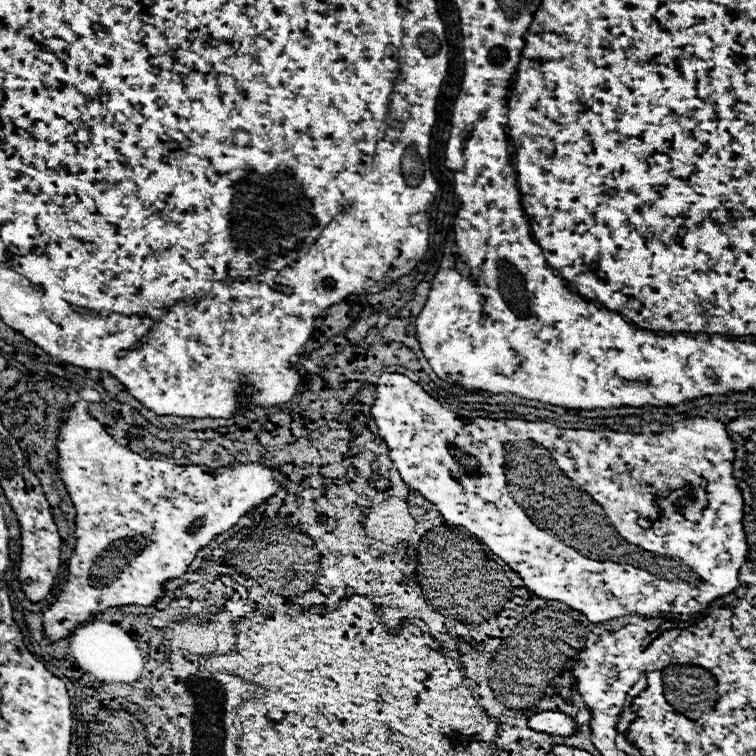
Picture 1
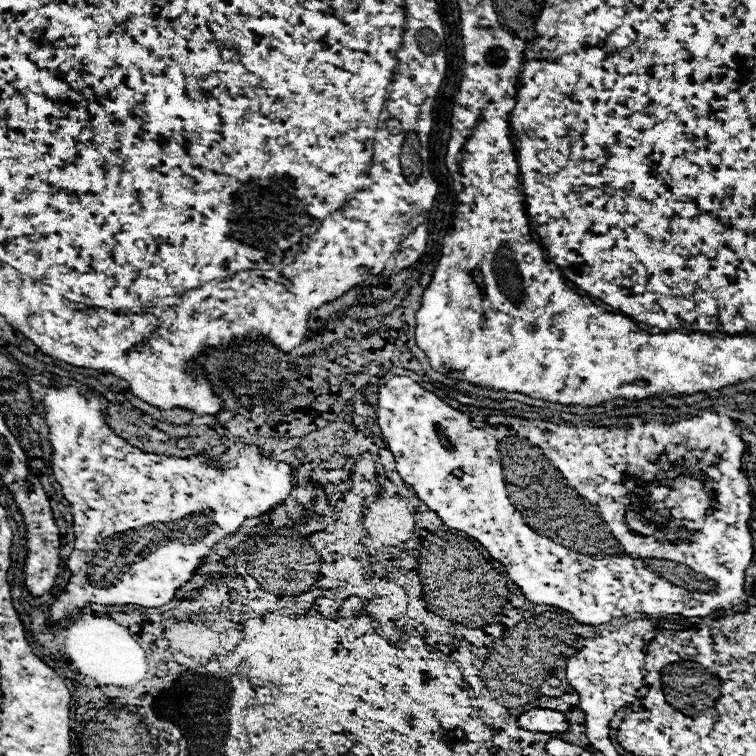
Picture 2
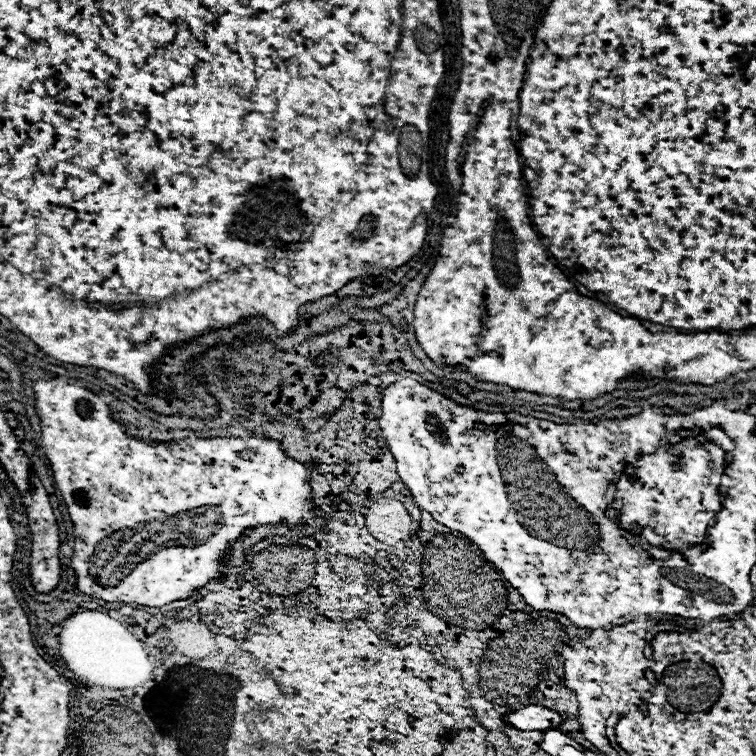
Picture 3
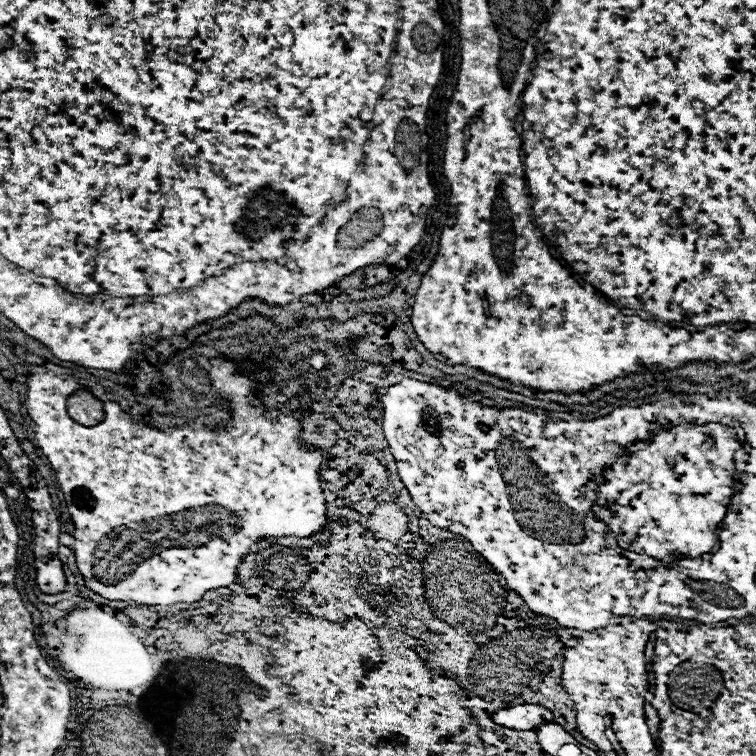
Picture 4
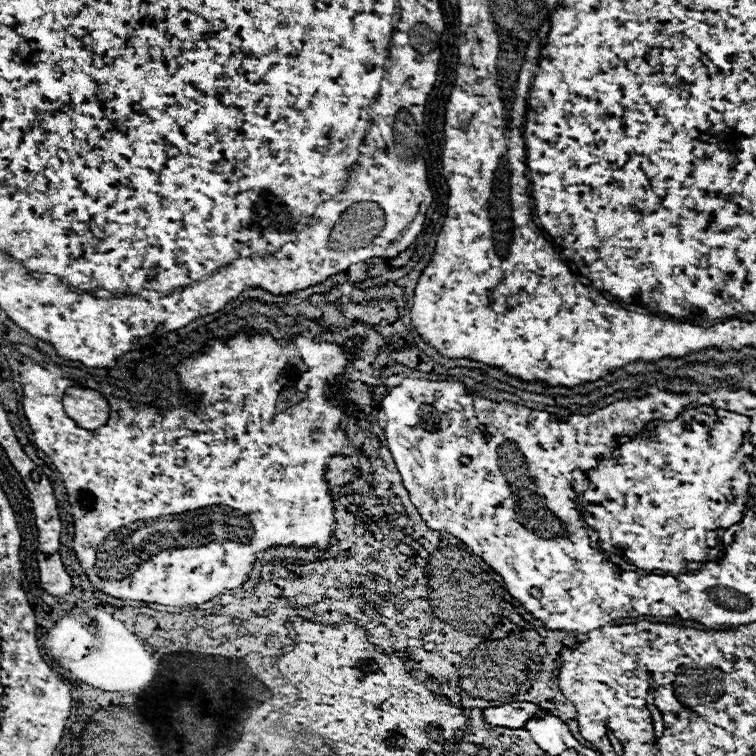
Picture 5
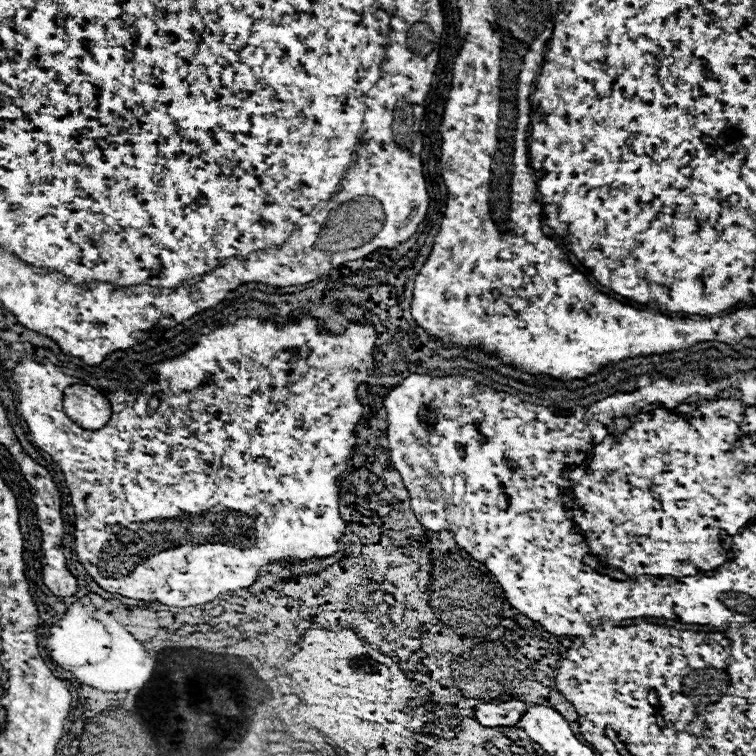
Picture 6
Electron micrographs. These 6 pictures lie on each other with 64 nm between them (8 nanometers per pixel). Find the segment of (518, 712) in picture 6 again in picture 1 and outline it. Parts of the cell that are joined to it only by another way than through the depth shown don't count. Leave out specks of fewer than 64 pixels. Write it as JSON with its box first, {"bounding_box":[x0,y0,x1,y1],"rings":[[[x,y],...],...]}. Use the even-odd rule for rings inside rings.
{"bounding_box":[528,712,578,736],"rings":[[[538,712],[528,720],[528,726],[532,730],[556,734],[556,736],[572,736],[578,730],[578,724],[574,722],[574,718],[562,712]]]}

